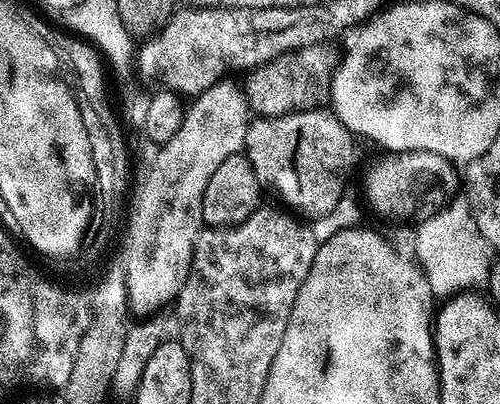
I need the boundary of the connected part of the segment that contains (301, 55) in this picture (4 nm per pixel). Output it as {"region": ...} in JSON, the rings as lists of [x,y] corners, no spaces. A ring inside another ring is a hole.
{"region":[[[318,42],[309,48],[297,48],[250,71],[246,75],[247,83],[241,86],[248,107],[260,118],[276,118],[326,107],[337,65],[337,50],[333,47],[326,42]]]}

